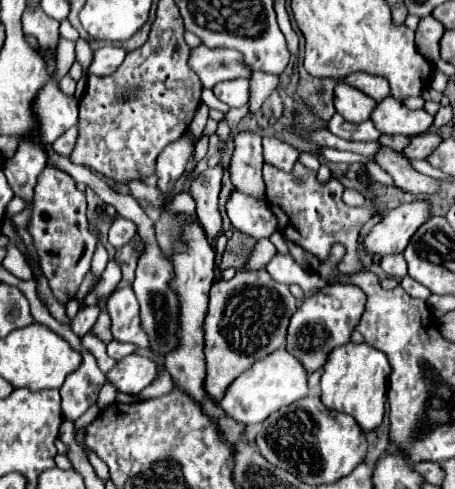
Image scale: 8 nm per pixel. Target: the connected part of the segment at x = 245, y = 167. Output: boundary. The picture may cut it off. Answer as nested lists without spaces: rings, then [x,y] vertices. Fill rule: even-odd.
[[[243,130],[233,136],[233,144],[235,150],[229,164],[233,186],[239,186],[239,190],[247,190],[249,194],[259,194],[259,198],[263,198],[261,136]]]

